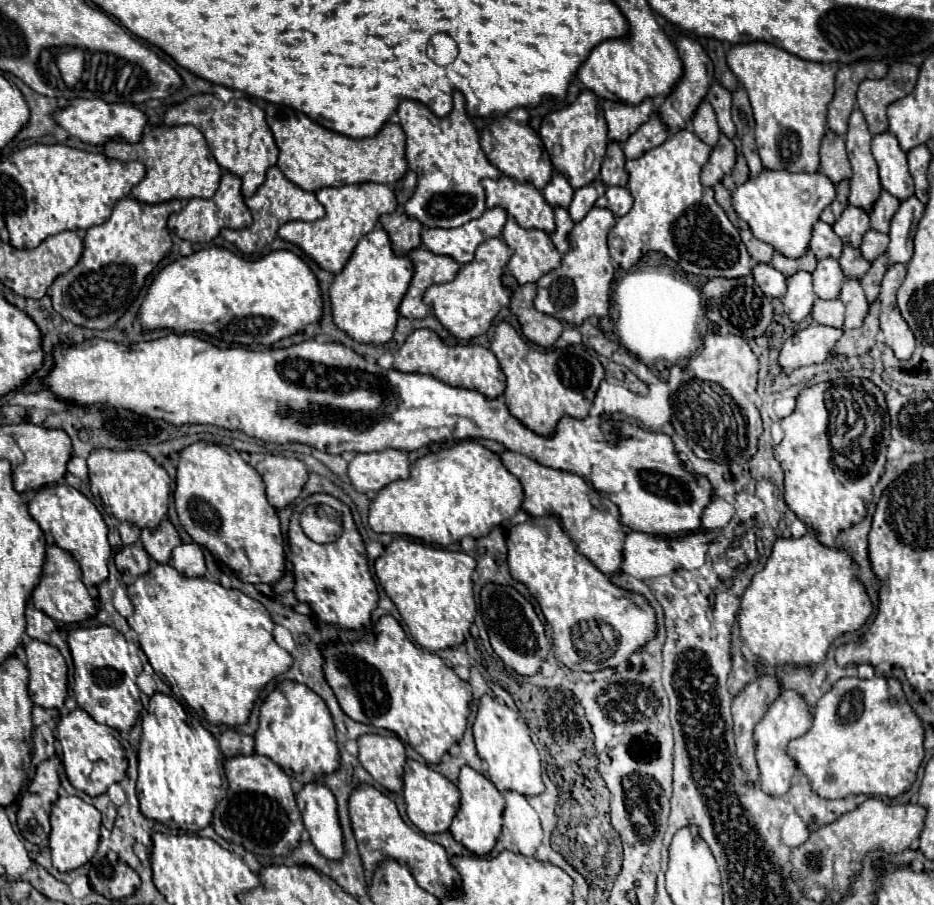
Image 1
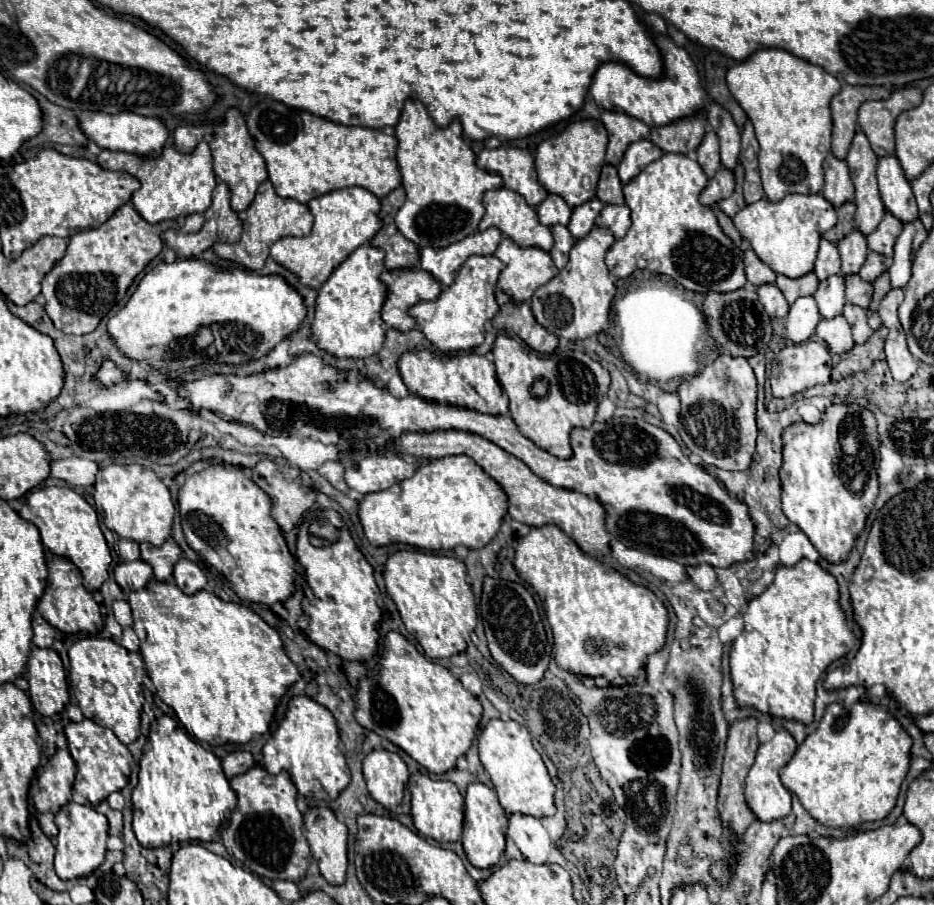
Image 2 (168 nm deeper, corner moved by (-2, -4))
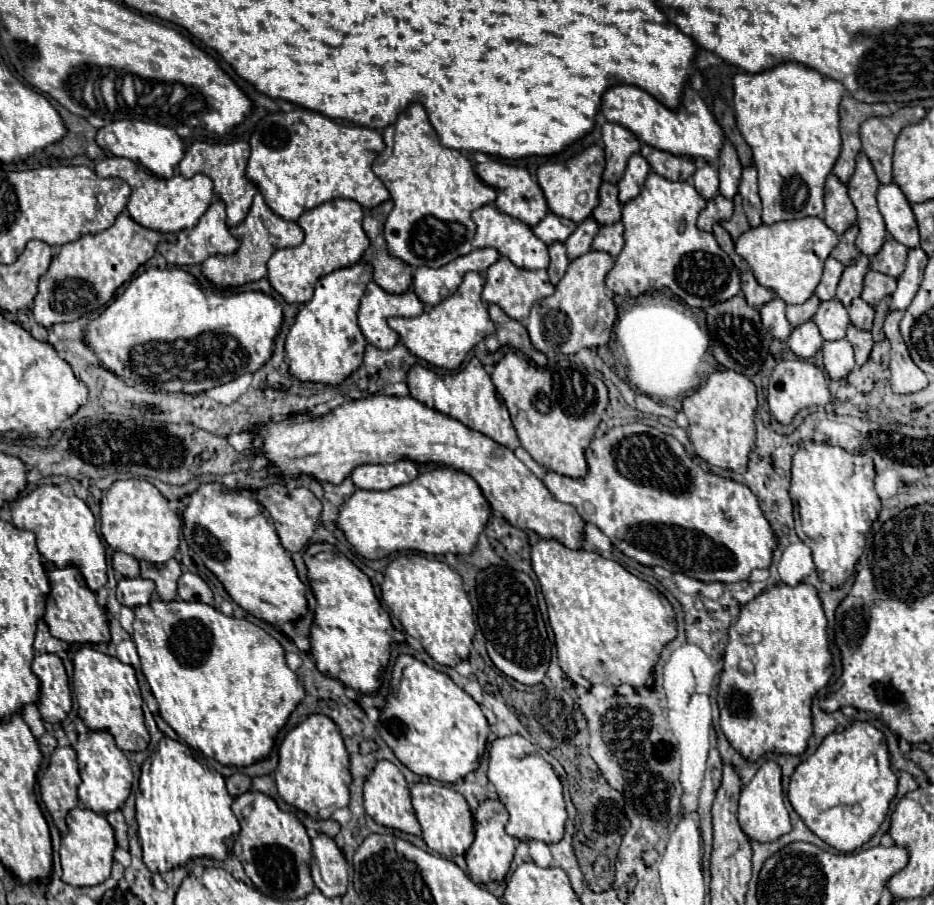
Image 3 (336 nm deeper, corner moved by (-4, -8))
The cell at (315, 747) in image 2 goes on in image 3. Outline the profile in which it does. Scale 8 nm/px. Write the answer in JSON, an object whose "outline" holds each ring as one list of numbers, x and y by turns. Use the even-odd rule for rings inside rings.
{"outline":[[311,714,285,736,279,748,275,782,281,800,305,812,313,820,327,820,335,808,349,804,349,752,343,744,337,724,331,718,323,714]]}

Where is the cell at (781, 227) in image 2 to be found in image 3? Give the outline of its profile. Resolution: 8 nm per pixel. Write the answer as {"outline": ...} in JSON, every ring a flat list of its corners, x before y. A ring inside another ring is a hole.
{"outline":[[801,218,747,230,735,242,735,252,747,260,753,276,763,288,773,290,785,304,803,304,813,296,823,274,823,264,837,244,837,234,827,228,821,218]]}

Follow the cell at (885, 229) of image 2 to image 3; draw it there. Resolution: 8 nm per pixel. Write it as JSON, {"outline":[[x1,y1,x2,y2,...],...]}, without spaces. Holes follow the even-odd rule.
{"outline":[[887,238,887,242,881,248,881,252,871,258,871,270,889,274,893,278,899,278,903,274,903,270,905,270,907,252,909,250,903,244,899,244,893,238]]}

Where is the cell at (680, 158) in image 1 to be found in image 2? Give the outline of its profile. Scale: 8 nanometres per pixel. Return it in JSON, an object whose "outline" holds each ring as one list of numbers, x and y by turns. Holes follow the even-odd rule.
{"outline":[[667,152,659,160,645,166,635,178,631,178,623,192,625,202,631,208,631,228,621,240,615,240,605,256,605,264,609,272,617,278,627,278,633,274,635,268,645,268,655,274,667,274,675,282,679,282,683,288,693,292,731,292,739,290,747,284,745,280,745,264,743,264,743,252,725,236,723,228,717,224,717,216,713,214,711,206,705,206,699,202,699,194,707,184,707,174,701,168,697,160,691,160,687,154,673,154]]}

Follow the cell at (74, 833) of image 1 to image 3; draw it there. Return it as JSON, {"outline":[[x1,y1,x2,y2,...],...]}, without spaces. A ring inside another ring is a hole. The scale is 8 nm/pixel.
{"outline":[[73,808,67,814,69,832,61,838,61,866,63,880,71,886,97,886,111,874,113,852,117,848,115,834,105,816,99,816,87,808]]}

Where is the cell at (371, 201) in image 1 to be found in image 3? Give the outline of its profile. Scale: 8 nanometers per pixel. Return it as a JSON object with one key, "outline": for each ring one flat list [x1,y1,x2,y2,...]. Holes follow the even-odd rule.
{"outline":[[337,198,325,202,313,210,307,210,299,216,297,224,301,226,305,240,295,248,281,248,267,262,267,278,271,288,281,294,287,304,305,304,313,298,313,288,317,280,333,270,347,268,357,264,369,244,367,234,363,232,363,208,355,200]]}

